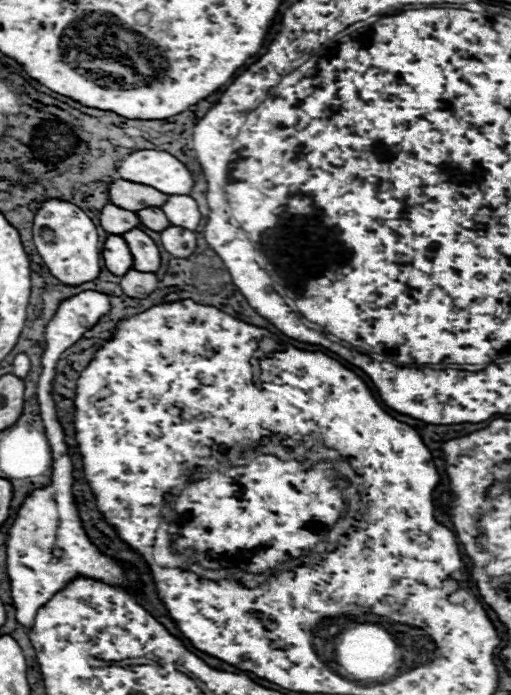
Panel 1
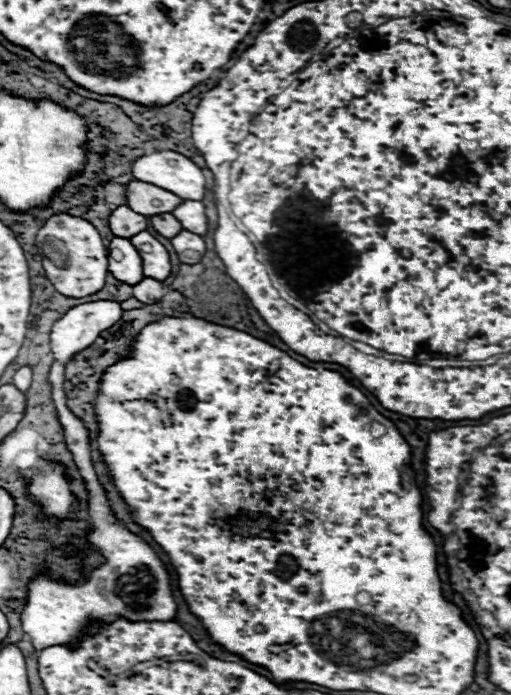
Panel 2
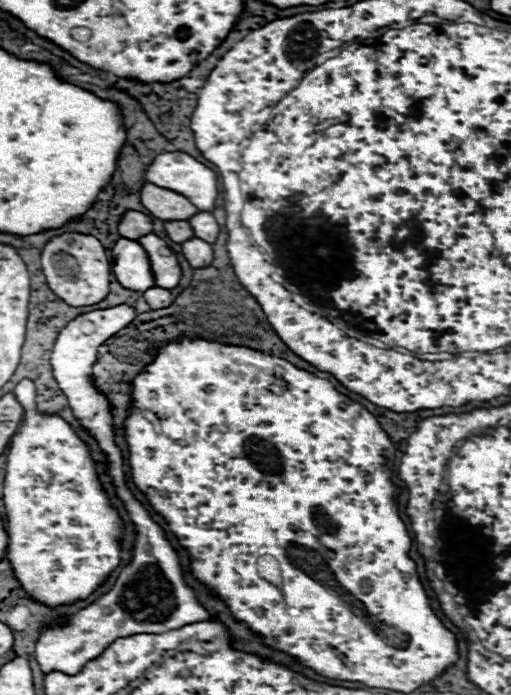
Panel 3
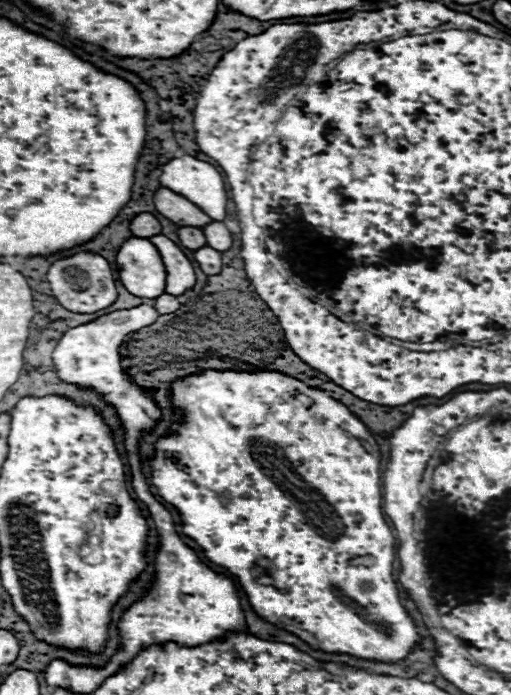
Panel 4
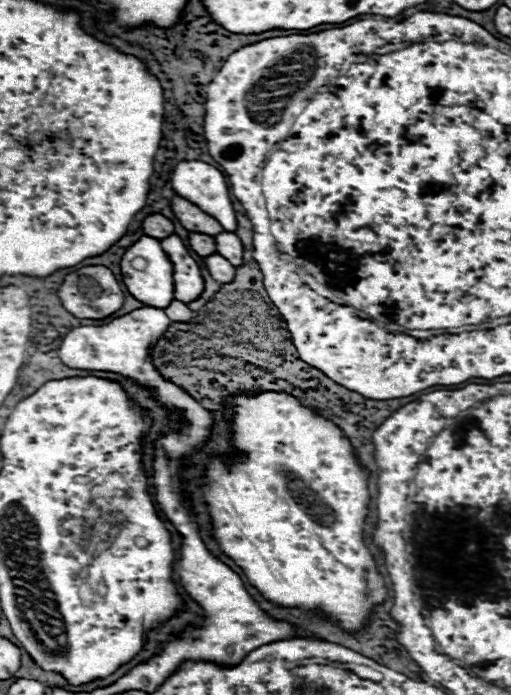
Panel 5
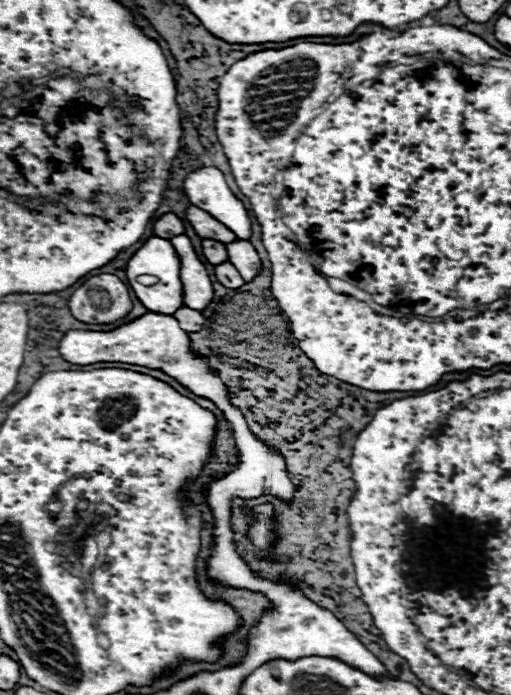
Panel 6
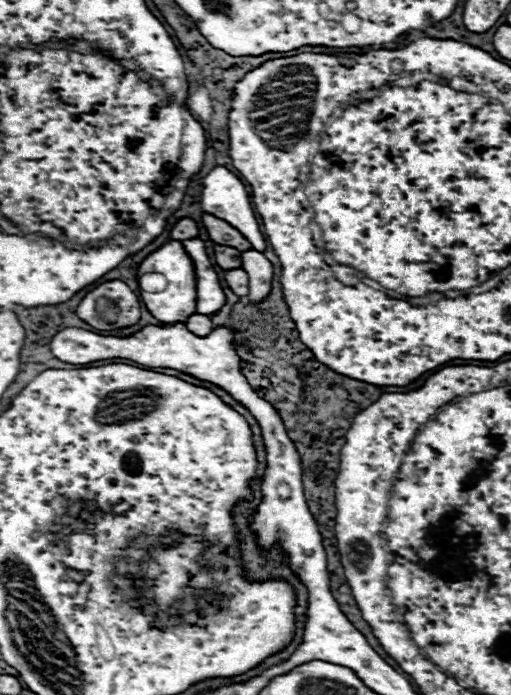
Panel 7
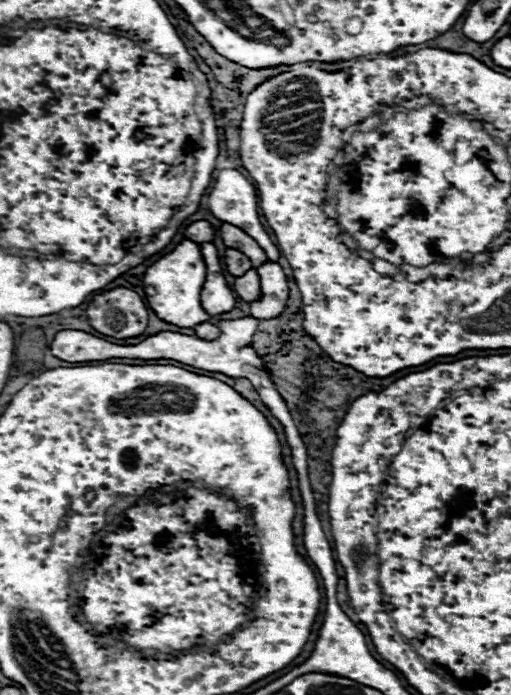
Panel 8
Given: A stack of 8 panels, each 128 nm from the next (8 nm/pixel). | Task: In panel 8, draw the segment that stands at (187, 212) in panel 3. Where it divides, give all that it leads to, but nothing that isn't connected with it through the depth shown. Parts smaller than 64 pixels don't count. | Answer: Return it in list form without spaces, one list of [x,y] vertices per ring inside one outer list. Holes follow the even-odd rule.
[[[222,224],[220,226],[220,236],[222,236],[222,240],[228,248],[242,250],[242,254],[246,254],[252,260],[254,268],[260,268],[264,262],[268,262],[264,250],[244,230],[238,230],[236,226],[230,226],[230,224]]]

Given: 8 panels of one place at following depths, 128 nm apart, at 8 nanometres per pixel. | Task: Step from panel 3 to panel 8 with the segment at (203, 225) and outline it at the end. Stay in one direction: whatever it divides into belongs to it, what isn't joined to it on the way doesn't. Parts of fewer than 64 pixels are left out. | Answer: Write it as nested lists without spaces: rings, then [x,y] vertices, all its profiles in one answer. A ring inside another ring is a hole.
[[[268,262],[258,268],[258,276],[262,282],[262,298],[258,302],[250,302],[252,316],[258,320],[276,318],[284,312],[288,302],[288,278],[280,264]]]

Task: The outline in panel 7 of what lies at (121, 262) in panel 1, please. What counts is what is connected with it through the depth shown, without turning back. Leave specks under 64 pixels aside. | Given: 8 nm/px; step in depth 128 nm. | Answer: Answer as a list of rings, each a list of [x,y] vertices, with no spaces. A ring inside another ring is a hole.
[[[170,240],[164,246],[160,246],[156,252],[152,252],[138,268],[140,276],[148,274],[148,272],[164,274],[168,280],[168,286],[162,292],[140,292],[142,302],[146,304],[146,308],[150,310],[150,314],[154,318],[158,318],[160,322],[166,322],[166,324],[178,324],[178,322],[184,324],[190,314],[196,314],[196,274],[194,274],[192,258],[184,250],[182,242]]]

